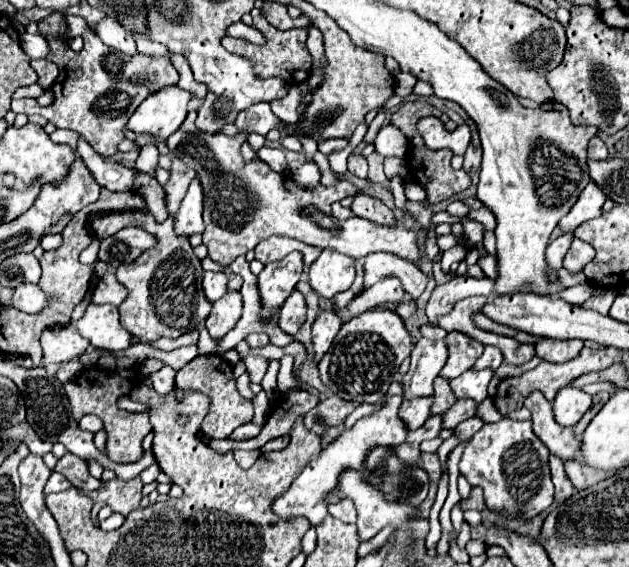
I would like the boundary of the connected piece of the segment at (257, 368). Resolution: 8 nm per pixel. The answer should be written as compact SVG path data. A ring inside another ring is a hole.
M245 356L243 362L247 366L247 370L251 372L251 382L260 384L267 370L269 359L260 356Z

